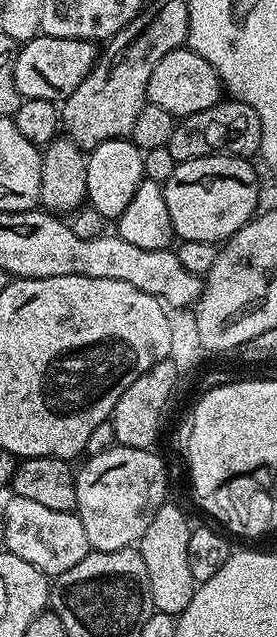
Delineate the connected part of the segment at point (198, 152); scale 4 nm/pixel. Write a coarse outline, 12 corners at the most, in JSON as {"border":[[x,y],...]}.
{"border":[[222,100],[180,119],[176,163],[212,154],[252,159],[261,148],[253,106]]}

